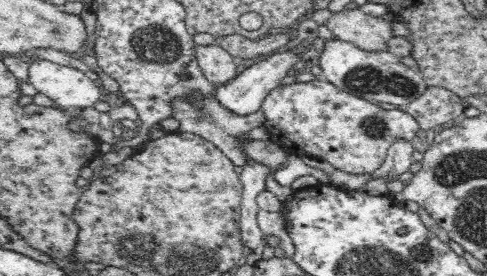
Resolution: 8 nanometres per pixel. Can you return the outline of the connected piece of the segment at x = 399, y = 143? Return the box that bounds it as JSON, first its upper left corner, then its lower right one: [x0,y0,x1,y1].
[372,138,414,181]

